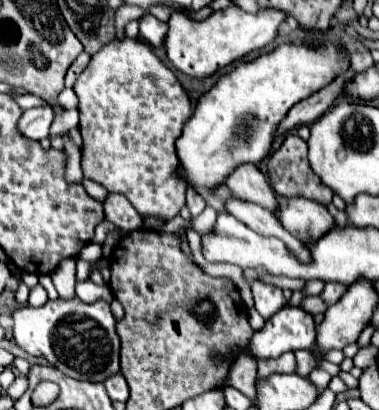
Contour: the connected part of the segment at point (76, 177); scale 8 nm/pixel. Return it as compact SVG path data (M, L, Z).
M67 134L63 136L65 140L65 154L67 154L67 164L65 164L65 180L67 184L81 184L83 182L83 174L81 174L81 164L79 164L79 148L67 138Z

